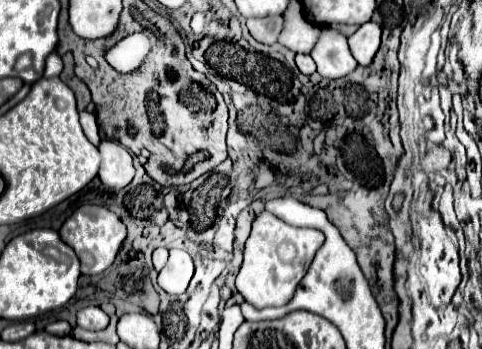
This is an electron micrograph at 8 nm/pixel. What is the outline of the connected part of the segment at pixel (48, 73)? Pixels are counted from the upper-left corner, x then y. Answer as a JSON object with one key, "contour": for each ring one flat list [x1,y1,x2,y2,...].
{"contour":[[52,53,44,65,44,77,58,77,60,71,62,71,62,59,56,53]]}

